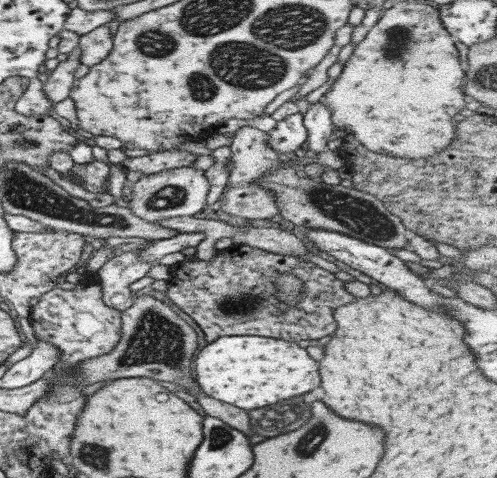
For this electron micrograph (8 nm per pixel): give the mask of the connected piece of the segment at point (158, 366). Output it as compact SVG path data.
M146 294L133 295L131 306L119 311L119 316L121 318L121 339L111 353L83 360L79 370L75 370L76 382L80 382L80 387L109 379L125 379L137 376L151 378L158 383L160 381L161 383L163 381L174 383L197 396L193 399L206 415L221 419L225 424L243 432L243 434L253 434L249 418L243 410L239 410L235 406L227 406L219 400L205 396L197 388L197 384L193 382L194 376L190 358L197 348L196 334L170 307Z

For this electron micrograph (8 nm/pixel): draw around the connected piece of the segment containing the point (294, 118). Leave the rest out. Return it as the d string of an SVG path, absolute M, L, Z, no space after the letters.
M295 112L287 119L277 121L273 130L267 133L265 144L278 154L291 154L299 149L303 142L306 142L306 129L302 124L302 115Z

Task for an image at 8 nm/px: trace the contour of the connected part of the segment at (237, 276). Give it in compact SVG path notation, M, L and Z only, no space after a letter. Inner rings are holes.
M233 244L218 254L214 253L207 261L184 259L168 268L171 279L166 285L165 298L195 321L208 343L227 334L259 334L296 343L299 340L314 343L335 333L337 323L333 310L355 300L345 291L343 281L310 261L242 244ZM281 274L293 274L303 282L301 297L293 305L275 297L275 280Z

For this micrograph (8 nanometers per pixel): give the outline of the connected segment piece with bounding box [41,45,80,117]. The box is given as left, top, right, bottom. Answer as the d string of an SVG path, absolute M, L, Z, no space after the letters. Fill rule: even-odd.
M75 46L71 52L67 54L67 58L63 62L59 62L57 66L51 71L49 77L43 77L43 94L49 98L51 107L48 108L48 115L57 117L53 110L53 104L57 104L60 100L68 97L69 89L73 84L73 73L80 60L80 48Z

